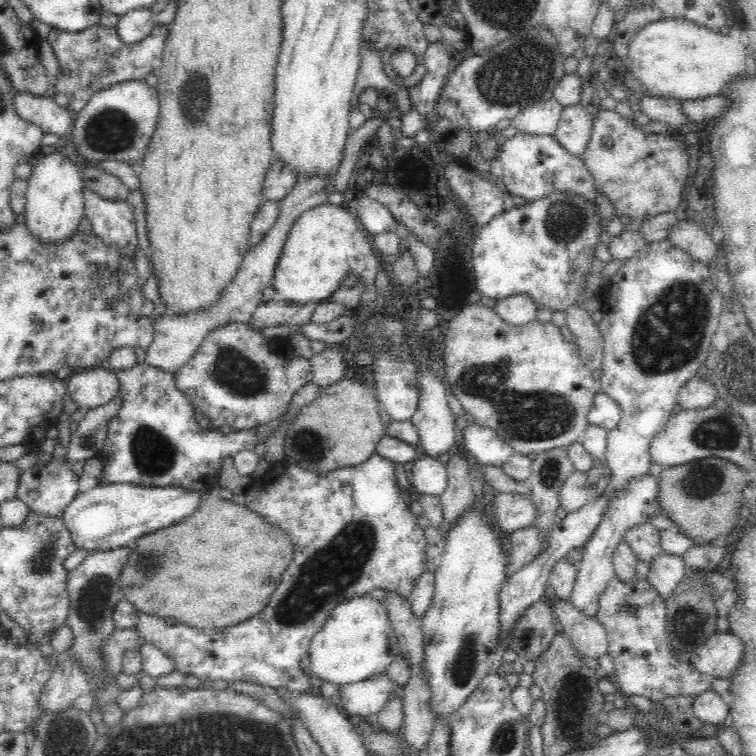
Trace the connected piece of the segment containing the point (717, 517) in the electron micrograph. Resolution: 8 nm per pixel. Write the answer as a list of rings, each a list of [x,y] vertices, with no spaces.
[[[706,457],[664,468],[657,479],[659,508],[669,512],[674,526],[694,544],[710,544],[738,524],[739,507],[748,493],[744,467],[725,458]]]

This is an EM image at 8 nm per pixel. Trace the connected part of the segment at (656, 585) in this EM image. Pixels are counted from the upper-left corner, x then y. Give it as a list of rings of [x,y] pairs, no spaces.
[[[664,551],[657,554],[649,563],[647,580],[666,602],[676,590],[676,586],[685,578],[686,568],[683,558]]]

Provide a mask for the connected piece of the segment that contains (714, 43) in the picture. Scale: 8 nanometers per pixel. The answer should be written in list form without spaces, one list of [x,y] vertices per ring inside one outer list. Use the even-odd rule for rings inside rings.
[[[660,19],[640,29],[629,44],[627,57],[621,60],[634,80],[642,83],[646,95],[678,100],[694,100],[723,94],[727,84],[746,72],[746,43],[739,26],[732,26],[728,34],[712,32],[688,19]]]

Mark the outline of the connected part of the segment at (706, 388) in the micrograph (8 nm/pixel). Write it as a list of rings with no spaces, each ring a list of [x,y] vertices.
[[[697,375],[680,388],[677,403],[680,404],[681,410],[696,410],[708,408],[716,399],[718,396],[714,384]]]

